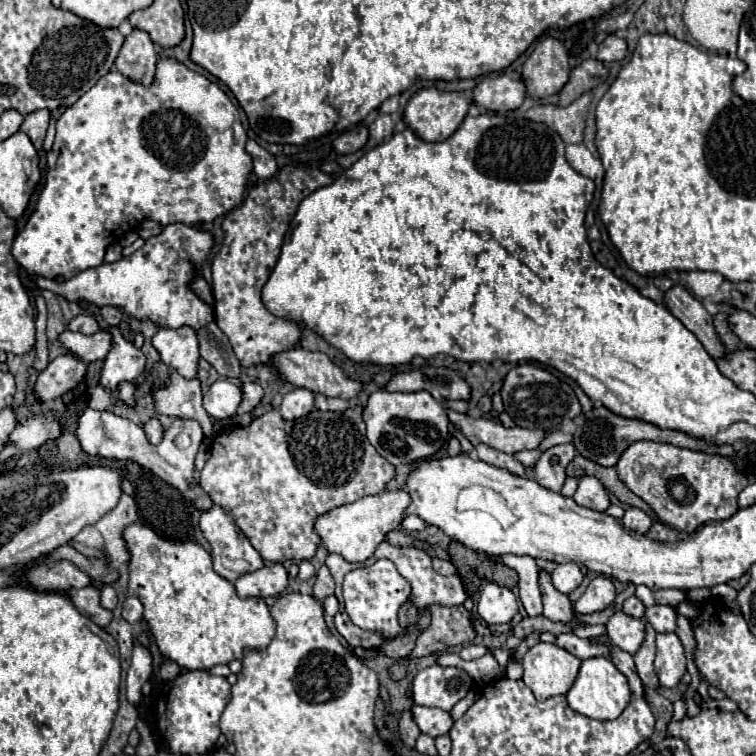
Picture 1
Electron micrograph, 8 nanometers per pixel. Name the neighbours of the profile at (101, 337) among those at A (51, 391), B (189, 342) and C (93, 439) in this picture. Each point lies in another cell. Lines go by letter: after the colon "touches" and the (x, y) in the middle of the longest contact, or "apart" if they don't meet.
A: touches (78, 356)
B: apart
C: apart

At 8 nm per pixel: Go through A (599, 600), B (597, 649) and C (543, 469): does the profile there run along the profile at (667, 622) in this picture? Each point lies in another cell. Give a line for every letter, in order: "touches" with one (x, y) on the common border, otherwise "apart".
A: apart
B: apart
C: apart

